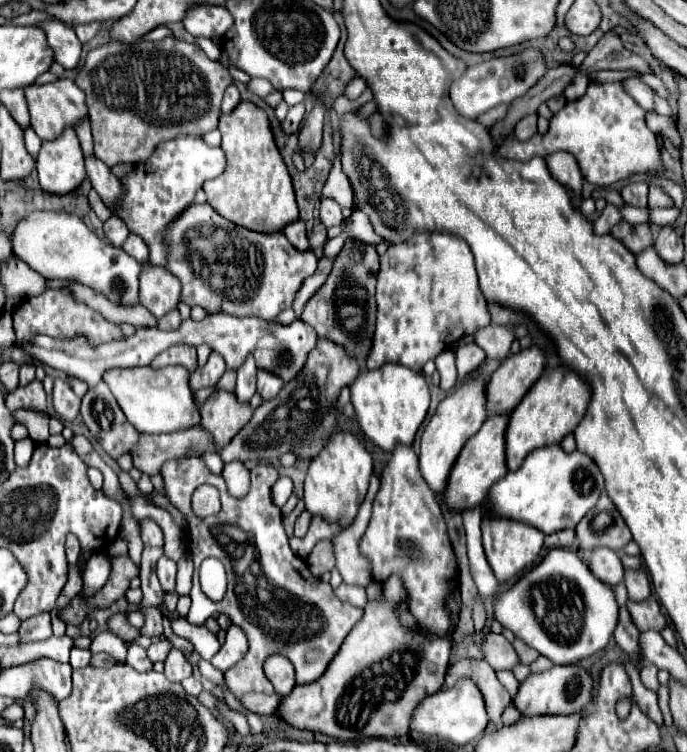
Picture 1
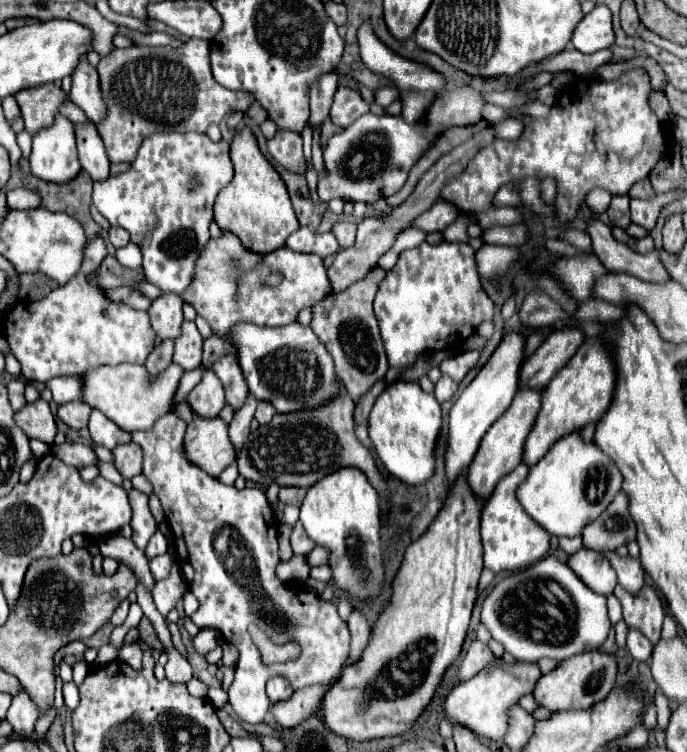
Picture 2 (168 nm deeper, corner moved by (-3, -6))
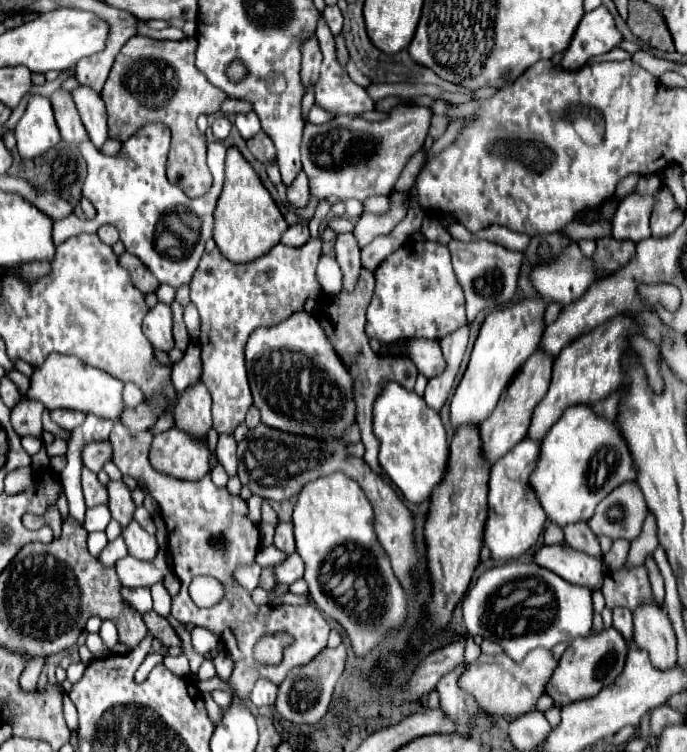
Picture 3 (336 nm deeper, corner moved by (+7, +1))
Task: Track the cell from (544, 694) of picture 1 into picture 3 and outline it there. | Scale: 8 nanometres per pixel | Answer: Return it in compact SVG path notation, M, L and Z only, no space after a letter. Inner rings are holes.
M614 628L602 630L600 634L590 634L586 638L574 638L572 644L564 650L558 666L554 668L554 674L546 684L546 694L554 700L556 706L564 706L582 698L592 698L604 686L612 684L618 678L626 660L626 652L628 644Z

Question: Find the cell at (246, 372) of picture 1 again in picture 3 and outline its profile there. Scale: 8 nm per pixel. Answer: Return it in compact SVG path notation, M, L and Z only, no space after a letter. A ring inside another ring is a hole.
M220 434L218 446L216 446L216 456L218 456L218 462L224 466L224 470L228 472L228 476L234 476L236 464L238 464L234 434Z

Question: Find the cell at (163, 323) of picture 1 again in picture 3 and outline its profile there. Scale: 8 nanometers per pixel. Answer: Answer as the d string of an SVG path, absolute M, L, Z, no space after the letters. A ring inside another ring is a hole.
M124 386L124 404L126 406L136 406L144 400L144 394L142 390L138 390L138 386Z

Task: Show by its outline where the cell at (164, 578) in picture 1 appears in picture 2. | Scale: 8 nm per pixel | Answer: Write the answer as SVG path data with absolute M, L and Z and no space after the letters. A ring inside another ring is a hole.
M170 553L156 555L156 557L152 557L152 559L150 559L150 571L154 573L156 581L160 581L160 579L168 577L168 573L170 573L172 565L174 565L174 559L172 559L172 555L170 555Z

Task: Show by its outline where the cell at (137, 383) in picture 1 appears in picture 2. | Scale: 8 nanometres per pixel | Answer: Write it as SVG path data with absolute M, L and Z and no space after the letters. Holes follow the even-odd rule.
M172 363L168 371L162 373L160 379L148 383L148 373L142 365L116 365L116 367L96 367L82 373L82 401L88 403L92 409L100 409L110 421L114 421L124 431L138 431L150 429L156 417L162 417L172 411L174 393L180 383L184 369Z

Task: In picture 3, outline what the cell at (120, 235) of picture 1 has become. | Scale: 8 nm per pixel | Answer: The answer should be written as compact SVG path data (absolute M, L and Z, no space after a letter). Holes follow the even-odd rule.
M102 226L100 230L98 230L98 236L100 236L100 240L102 242L106 242L106 244L114 244L114 242L118 242L118 230L114 228L114 226Z

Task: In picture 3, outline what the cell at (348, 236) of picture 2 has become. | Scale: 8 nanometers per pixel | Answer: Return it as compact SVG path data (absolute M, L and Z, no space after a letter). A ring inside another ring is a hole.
M352 232L338 234L336 238L336 260L344 274L344 290L352 292L356 278L360 274L360 246Z

